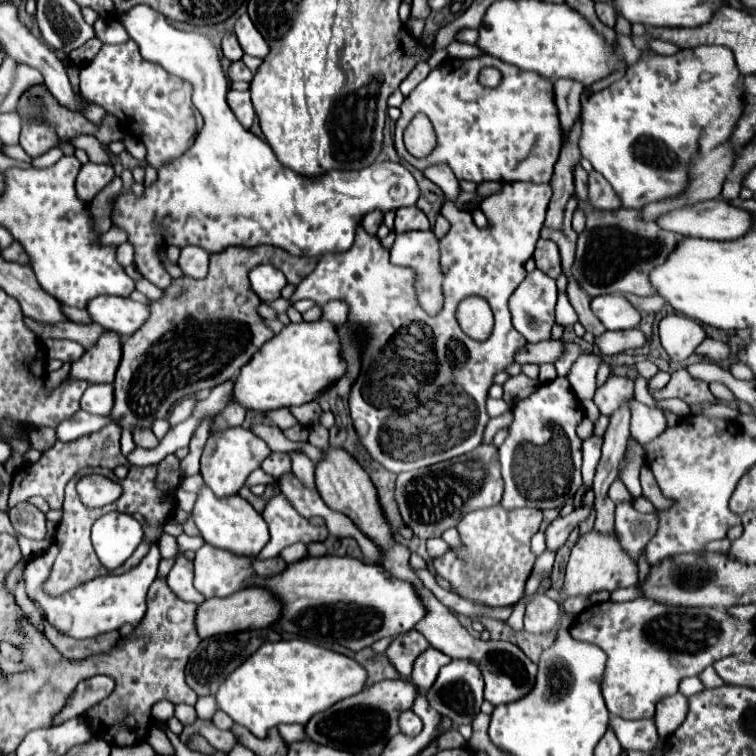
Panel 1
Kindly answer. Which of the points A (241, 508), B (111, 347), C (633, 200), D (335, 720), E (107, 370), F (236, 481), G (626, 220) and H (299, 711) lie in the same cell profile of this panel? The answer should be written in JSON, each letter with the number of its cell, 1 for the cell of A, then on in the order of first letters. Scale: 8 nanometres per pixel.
{"A":1,"B":2,"C":3,"D":4,"E":2,"F":5,"G":6,"H":7}

